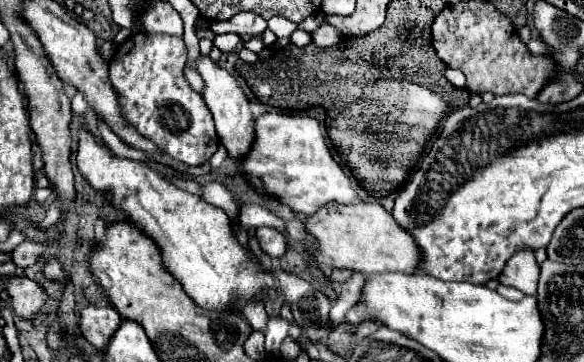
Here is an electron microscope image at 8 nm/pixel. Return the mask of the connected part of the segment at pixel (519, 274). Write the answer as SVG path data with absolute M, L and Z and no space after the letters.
M521 250L521 254L513 254L509 262L505 264L499 282L505 286L515 286L527 296L533 296L537 292L537 278L539 278L539 264L535 260L533 250Z

